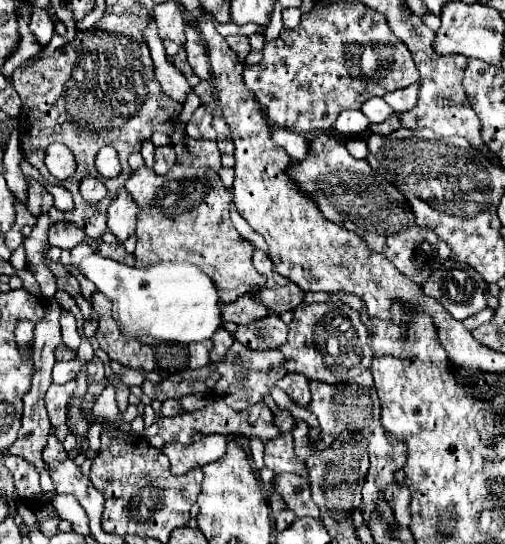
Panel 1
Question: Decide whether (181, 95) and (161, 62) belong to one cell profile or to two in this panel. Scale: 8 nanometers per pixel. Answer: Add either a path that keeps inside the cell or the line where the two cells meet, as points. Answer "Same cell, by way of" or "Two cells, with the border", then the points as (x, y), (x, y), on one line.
Same cell, by way of (174, 79)

